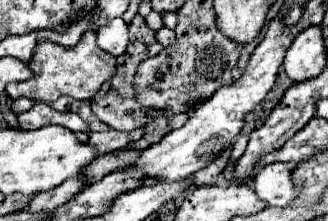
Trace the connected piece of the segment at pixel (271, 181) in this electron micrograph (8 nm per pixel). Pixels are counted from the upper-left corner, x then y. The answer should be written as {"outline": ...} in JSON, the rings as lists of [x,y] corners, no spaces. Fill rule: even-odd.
{"outline":[[[289,163],[267,165],[257,173],[253,183],[257,195],[261,195],[261,199],[265,199],[267,205],[287,205],[301,191],[301,183],[295,183],[291,179],[291,173],[293,167]]]}

